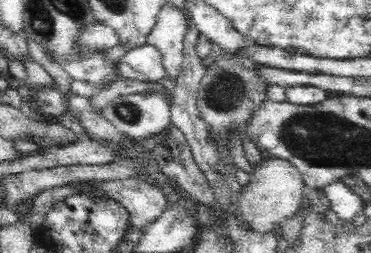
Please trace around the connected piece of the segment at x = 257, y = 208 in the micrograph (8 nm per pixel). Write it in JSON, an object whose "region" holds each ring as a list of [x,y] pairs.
{"region":[[[265,155],[263,161],[254,166],[248,184],[242,189],[238,210],[244,223],[261,233],[271,232],[276,224],[295,213],[302,207],[303,196],[307,185],[301,172],[287,159],[278,159]]]}

